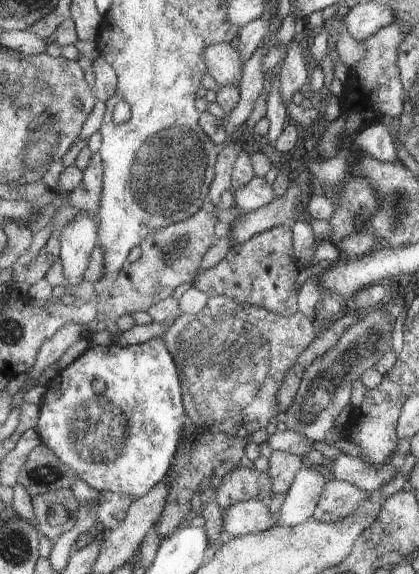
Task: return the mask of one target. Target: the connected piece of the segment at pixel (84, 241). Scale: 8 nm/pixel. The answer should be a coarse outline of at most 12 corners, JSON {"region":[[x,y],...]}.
{"region":[[80,214],[60,231],[65,286],[81,283],[98,228]]}

